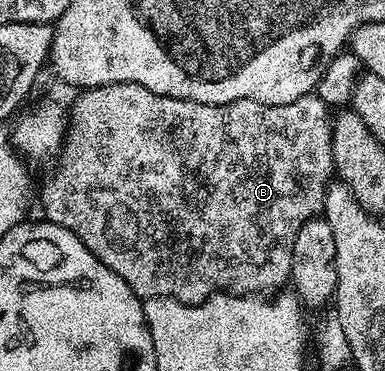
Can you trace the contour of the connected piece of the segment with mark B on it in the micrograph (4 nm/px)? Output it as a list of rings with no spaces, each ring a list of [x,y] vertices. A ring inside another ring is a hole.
[[[110,84],[109,86],[101,86],[100,88],[89,88],[80,91],[76,96],[79,97],[73,102],[70,101],[69,104],[67,134],[63,142],[63,147],[58,153],[57,159],[54,161],[54,164],[56,163],[55,169],[48,174],[47,181],[44,182],[43,189],[39,192],[39,200],[43,203],[43,212],[47,215],[44,216],[46,223],[61,226],[65,230],[72,232],[77,238],[81,238],[81,242],[87,249],[89,249],[101,263],[109,266],[109,270],[113,270],[113,274],[125,278],[128,286],[143,300],[157,298],[158,296],[170,296],[172,300],[176,300],[182,304],[203,304],[209,297],[216,294],[230,294],[233,296],[271,294],[279,290],[274,290],[274,288],[279,288],[282,284],[286,285],[288,281],[290,281],[293,238],[297,238],[297,230],[301,230],[301,226],[305,226],[305,222],[316,219],[316,217],[322,213],[323,199],[327,193],[327,186],[332,183],[333,173],[335,172],[333,150],[331,149],[331,125],[333,123],[333,116],[329,111],[328,104],[324,102],[321,97],[308,94],[288,104],[262,104],[256,100],[234,100],[228,104],[206,104],[205,102],[197,102],[196,100],[182,100],[181,98],[173,98],[172,96],[162,96],[153,90],[145,90],[145,86],[137,86],[136,84]]]

